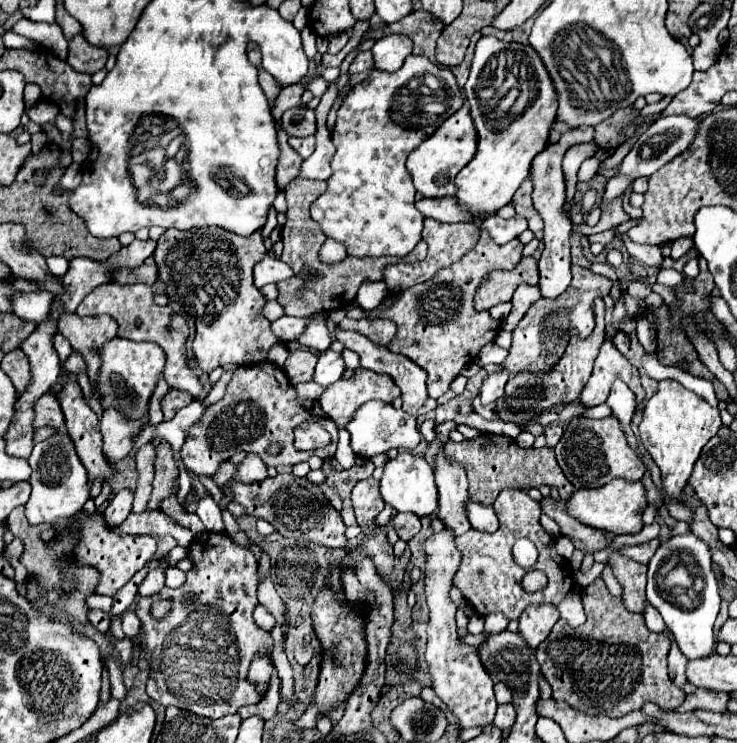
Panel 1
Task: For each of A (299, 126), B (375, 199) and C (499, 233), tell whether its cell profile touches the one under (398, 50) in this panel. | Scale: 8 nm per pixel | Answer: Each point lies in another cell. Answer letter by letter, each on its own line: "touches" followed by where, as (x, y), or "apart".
A: apart
B: touches (394, 70)
C: apart

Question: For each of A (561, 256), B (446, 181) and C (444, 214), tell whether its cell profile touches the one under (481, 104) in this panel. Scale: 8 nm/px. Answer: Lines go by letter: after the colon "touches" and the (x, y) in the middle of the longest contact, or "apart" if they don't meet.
A: touches (534, 158)
B: touches (476, 148)
C: touches (462, 206)

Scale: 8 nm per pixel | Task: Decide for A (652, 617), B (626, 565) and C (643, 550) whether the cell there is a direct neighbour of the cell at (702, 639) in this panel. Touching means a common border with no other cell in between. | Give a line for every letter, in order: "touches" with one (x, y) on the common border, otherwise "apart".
A: touches (659, 613)
B: touches (646, 582)
C: touches (654, 554)

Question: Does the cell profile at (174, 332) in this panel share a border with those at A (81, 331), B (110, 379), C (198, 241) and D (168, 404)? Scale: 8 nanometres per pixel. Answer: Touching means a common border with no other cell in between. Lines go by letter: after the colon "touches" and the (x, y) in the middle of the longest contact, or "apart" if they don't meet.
A: touches (102, 314)
B: touches (151, 342)
C: touches (163, 284)
D: touches (182, 391)

